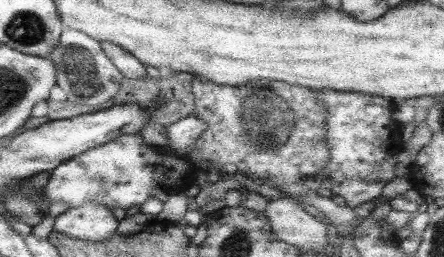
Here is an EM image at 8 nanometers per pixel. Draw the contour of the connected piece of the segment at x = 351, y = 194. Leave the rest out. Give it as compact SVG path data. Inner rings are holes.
M318 90L325 111L330 157L323 172L312 177L344 197L351 208L380 197L386 183L395 179L397 153L402 149L401 127L394 119L397 104L377 95L355 91Z

